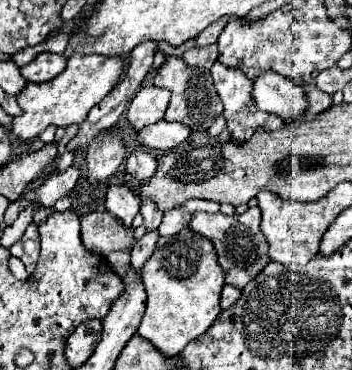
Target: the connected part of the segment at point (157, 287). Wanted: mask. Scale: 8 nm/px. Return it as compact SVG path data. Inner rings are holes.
M183 228L175 236L169 238L161 236L157 240L157 248L143 270L143 284L147 290L147 310L137 334L153 342L153 346L157 346L157 350L161 350L163 354L179 354L191 340L207 332L221 312L219 298L225 286L225 272L217 262L217 252L213 248L213 242L193 232L191 228Z

